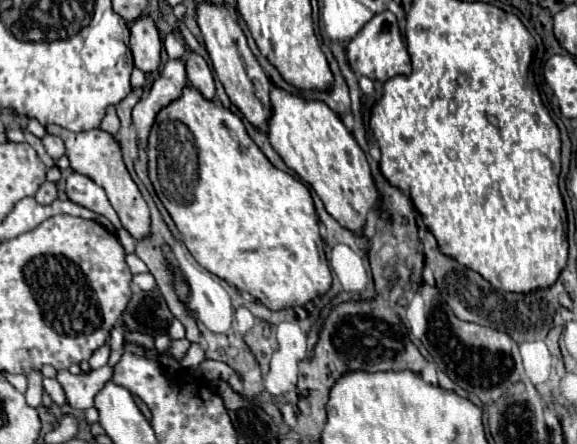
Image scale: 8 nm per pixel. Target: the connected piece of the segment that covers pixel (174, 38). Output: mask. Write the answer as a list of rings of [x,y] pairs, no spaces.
[[[172,30],[166,38],[164,38],[164,48],[168,52],[170,58],[182,58],[188,50],[188,46],[184,44],[182,36],[180,36],[180,30]]]

